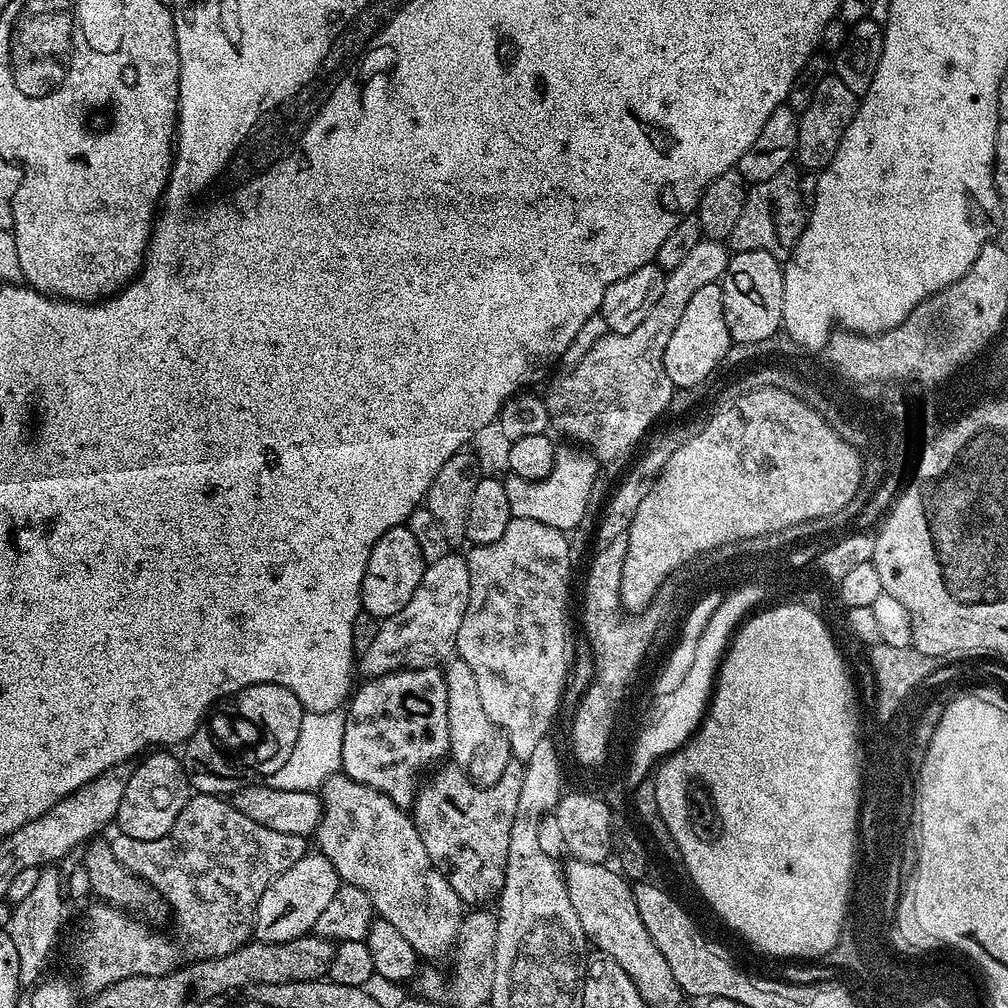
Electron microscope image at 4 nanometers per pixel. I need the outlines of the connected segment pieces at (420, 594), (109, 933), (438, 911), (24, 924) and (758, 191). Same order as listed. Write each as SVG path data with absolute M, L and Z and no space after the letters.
M449 554L438 558L438 562L427 565L422 574L422 582L418 582L418 590L414 590L414 598L410 598L410 602L406 602L406 606L402 606L402 610L398 610L398 614L380 620L380 629L378 635L374 637L374 642L370 645L370 650L362 653L358 660L358 668L365 673L365 677L384 676L388 672L401 672L404 668L435 668L443 665L455 653L456 639L458 638L458 626L462 626L462 614L466 614L466 606L470 602L470 570L468 569L468 561L463 555L455 556Z
M103 902L93 903L88 908L88 933L80 940L81 989L109 988L135 976L165 976L181 963L178 945L168 944L164 936L155 936L126 911Z
M343 774L330 776L324 787L319 789L318 795L324 804L324 816L314 834L320 842L319 855L332 863L343 883L358 886L358 890L366 893L372 903L373 913L379 919L390 922L390 926L395 926L402 933L402 938L414 946L417 956L428 962L440 962L436 960L444 955L447 957L460 938L466 905L458 898L458 894L454 894L454 886L446 882L434 862L430 862L430 854L426 854L426 846L422 846L422 838L418 838L416 823L411 815L386 794L362 782L354 782Z
M48 866L41 871L34 891L27 898L22 898L12 910L12 917L6 931L14 938L18 953L18 974L21 985L32 986L45 975L44 967L56 948L56 939L60 936L60 927L64 924L64 902L66 892L62 887L62 876L55 872L55 867Z
M789 166L778 170L774 178L766 178L766 182L758 182L749 187L742 215L734 225L730 237L732 252L766 250L766 254L770 254L775 260L787 260L808 221L806 192L804 196L800 189L800 175L802 172L799 167Z

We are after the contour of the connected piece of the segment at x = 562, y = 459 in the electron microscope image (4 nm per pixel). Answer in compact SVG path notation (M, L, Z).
M576 446L568 447L572 448L557 447L554 466L546 478L527 480L511 474L503 477L506 499L510 502L510 510L513 516L534 518L534 522L546 522L546 526L554 526L566 534L571 533L571 528L576 528L583 522L584 515L588 512L588 503L592 500L592 487L596 484L596 467L598 467L598 464L587 451L581 450Z

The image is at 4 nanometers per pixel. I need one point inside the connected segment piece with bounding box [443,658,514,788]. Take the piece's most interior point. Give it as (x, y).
(482, 752)

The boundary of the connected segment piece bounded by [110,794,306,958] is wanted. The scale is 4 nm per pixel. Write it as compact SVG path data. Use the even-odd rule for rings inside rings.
M199 794L189 795L186 806L182 806L182 814L178 814L178 818L174 818L174 826L170 826L170 830L162 838L135 840L123 834L116 834L116 837L112 836L110 841L118 862L126 870L148 883L168 908L172 907L172 916L176 919L176 932L180 935L180 940L184 943L185 950L192 955L189 957L192 958L225 956L234 950L238 950L243 944L249 943L250 937L254 932L253 921L256 919L256 907L266 890L266 886L270 886L270 882L274 882L274 878L278 878L278 874L290 870L290 866L294 866L294 862L298 862L306 854L306 848L304 848L304 844L306 844L305 837L295 836L294 834L278 834L278 830L270 830L270 826L262 826L258 822L246 818L246 814L242 814L227 799L219 796L202 796Z

